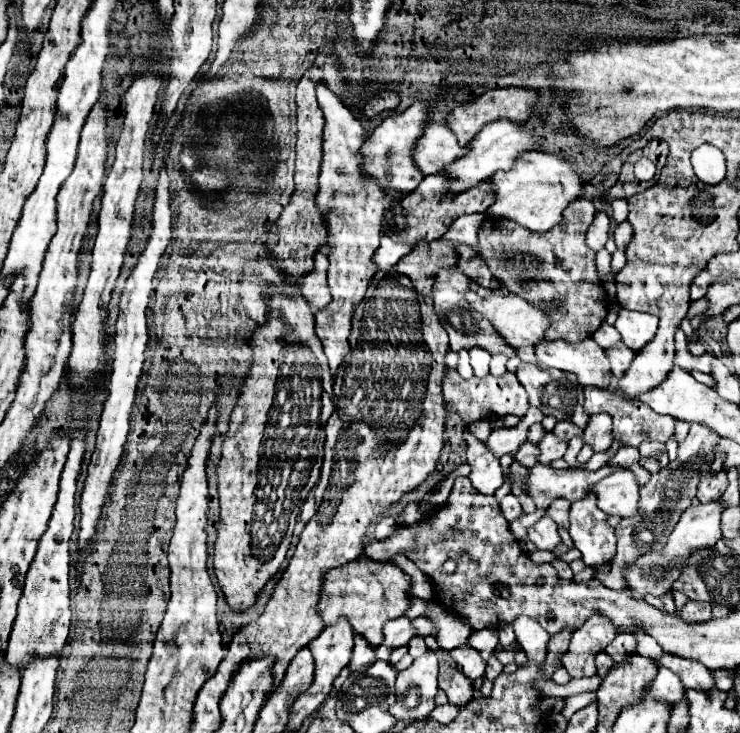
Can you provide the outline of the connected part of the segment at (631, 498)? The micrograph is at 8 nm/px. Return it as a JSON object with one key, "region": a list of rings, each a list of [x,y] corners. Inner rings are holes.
{"region":[[[617,471],[609,477],[601,479],[593,493],[597,495],[597,503],[607,515],[617,517],[635,517],[641,515],[639,505],[639,483],[631,471]]]}

